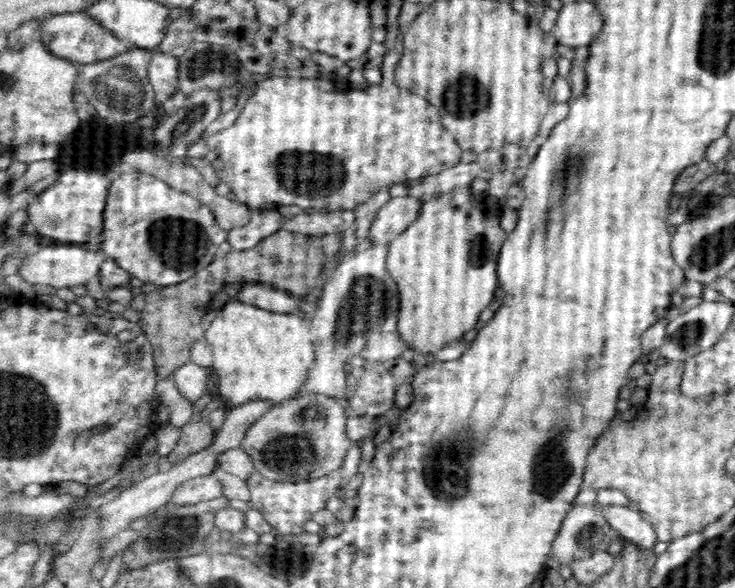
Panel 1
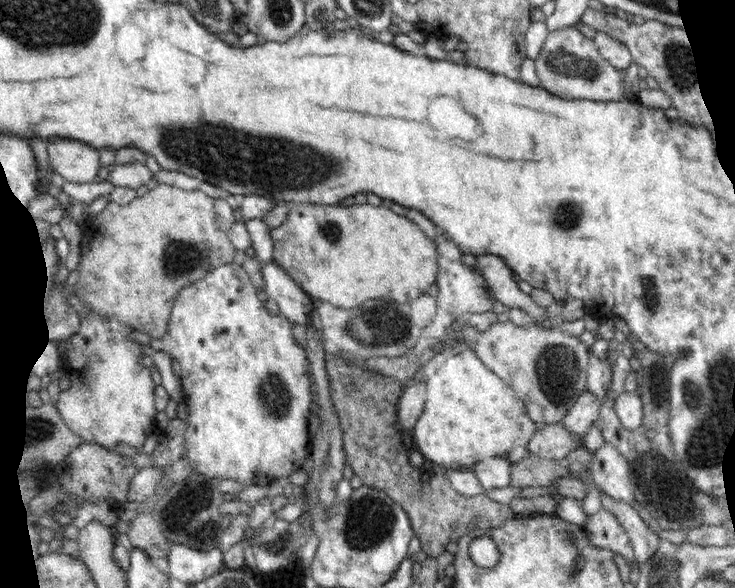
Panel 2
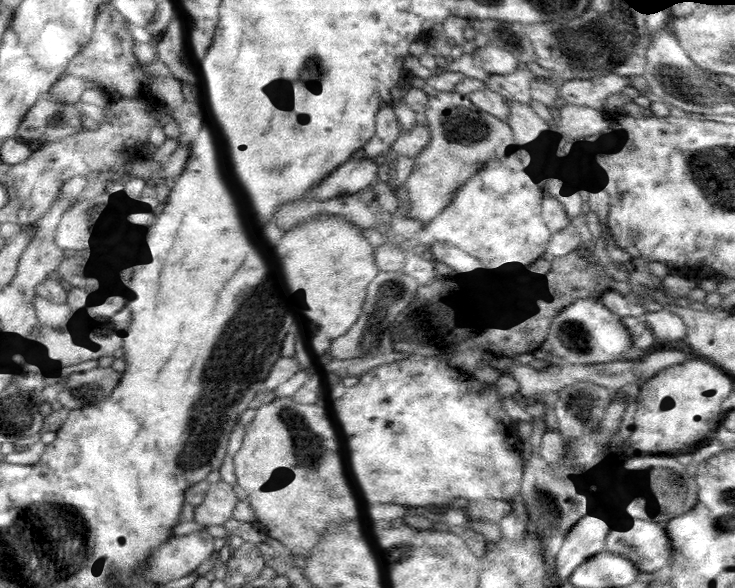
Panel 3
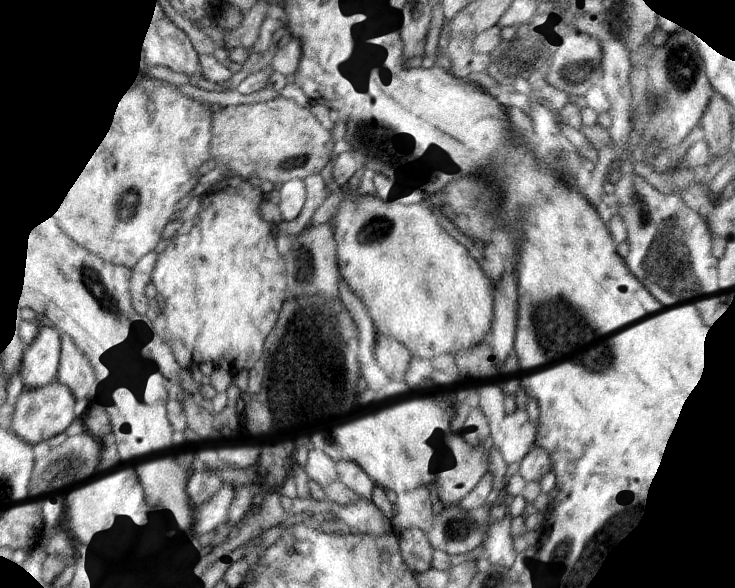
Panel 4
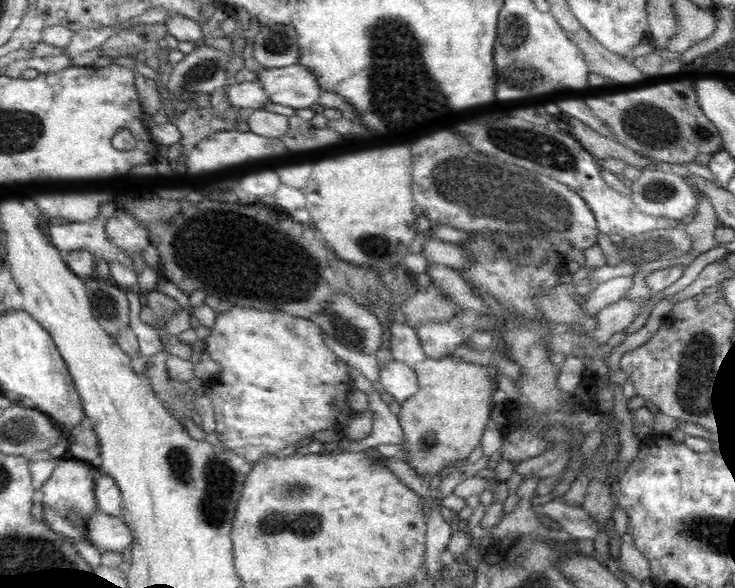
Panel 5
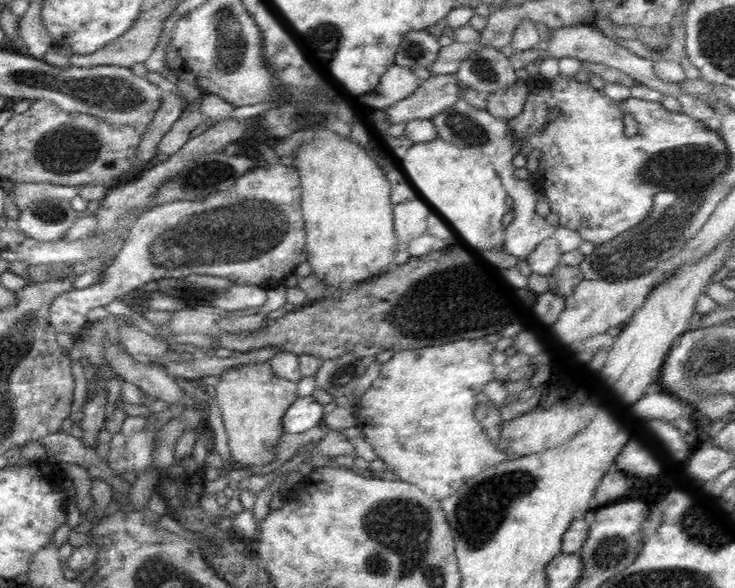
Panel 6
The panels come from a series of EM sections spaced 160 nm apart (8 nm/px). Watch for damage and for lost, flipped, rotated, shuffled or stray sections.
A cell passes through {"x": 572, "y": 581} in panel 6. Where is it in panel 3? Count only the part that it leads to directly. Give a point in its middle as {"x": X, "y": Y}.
{"x": 604, "y": 571}

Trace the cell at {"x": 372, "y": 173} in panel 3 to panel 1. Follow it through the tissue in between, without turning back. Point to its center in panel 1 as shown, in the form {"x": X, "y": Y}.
{"x": 288, "y": 505}

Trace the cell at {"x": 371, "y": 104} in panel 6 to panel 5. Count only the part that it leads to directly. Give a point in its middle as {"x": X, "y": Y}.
{"x": 294, "y": 88}

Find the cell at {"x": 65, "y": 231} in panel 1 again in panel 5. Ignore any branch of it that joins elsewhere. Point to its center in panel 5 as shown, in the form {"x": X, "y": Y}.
{"x": 21, "y": 362}

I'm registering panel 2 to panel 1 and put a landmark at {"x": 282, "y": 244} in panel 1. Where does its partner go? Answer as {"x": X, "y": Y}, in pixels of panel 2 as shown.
{"x": 348, "y": 421}

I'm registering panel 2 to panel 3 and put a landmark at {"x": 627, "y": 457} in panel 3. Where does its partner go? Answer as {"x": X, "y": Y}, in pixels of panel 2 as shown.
{"x": 262, "y": 581}

